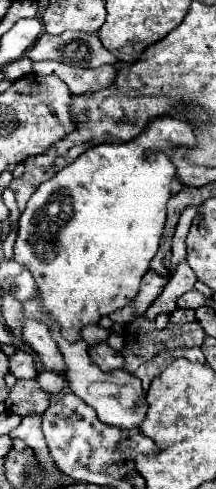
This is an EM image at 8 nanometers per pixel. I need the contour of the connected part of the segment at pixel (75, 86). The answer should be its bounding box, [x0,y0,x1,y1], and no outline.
[33,61,117,95]

